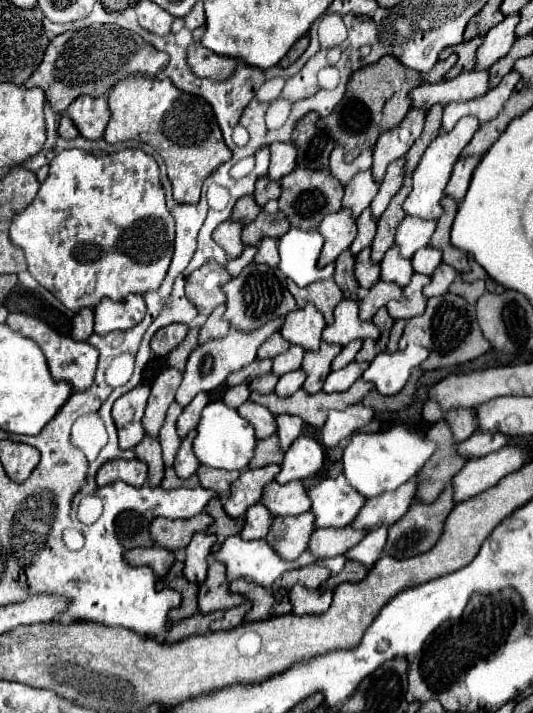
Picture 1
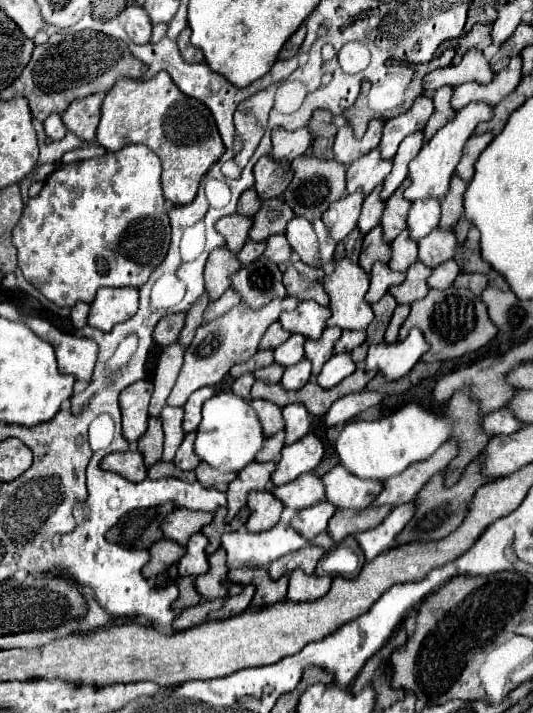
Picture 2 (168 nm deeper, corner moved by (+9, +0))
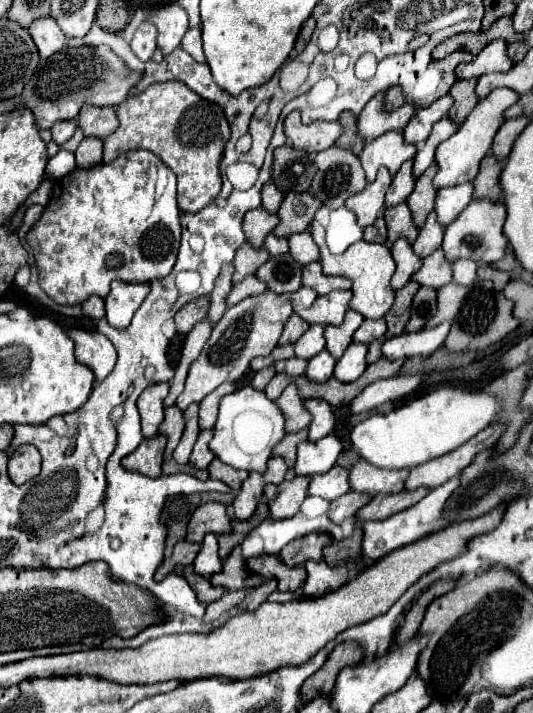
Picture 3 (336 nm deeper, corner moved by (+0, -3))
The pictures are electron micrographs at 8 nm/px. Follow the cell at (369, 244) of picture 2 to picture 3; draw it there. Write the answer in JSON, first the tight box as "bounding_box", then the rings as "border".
{"bounding_box":[384,201,418,245],"border":[[[406,201],[400,205],[388,207],[384,211],[384,219],[388,223],[388,245],[392,245],[394,239],[398,239],[398,235],[408,237],[410,243],[414,243],[414,239],[418,237],[418,227],[414,227],[414,219],[410,215]]]}

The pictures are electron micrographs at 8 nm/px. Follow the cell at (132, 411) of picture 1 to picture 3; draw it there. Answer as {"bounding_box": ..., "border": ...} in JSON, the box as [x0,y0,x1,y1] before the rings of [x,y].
{"bounding_box":[138,383,170,437],"border":[[[168,383],[150,385],[138,397],[138,411],[142,417],[144,437],[154,437],[158,433],[158,427],[164,419],[164,399],[168,395],[168,389],[170,389]]]}

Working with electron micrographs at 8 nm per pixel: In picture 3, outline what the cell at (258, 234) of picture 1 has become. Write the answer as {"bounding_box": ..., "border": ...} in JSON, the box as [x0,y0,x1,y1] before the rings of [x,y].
{"bounding_box":[274,191,322,237],"border":[[[290,191],[280,205],[280,211],[278,211],[280,223],[274,229],[274,233],[278,237],[290,237],[294,233],[306,231],[314,219],[314,213],[320,207],[322,207],[322,203],[318,203],[318,199],[314,199],[314,195],[310,191],[306,191],[306,193]]]}

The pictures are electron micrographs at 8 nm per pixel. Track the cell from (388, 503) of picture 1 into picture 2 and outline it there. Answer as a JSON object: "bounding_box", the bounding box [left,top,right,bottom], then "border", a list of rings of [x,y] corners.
{"bounding_box":[371,442,457,506],"border":[[[445,442],[431,458],[417,462],[405,472],[385,480],[381,494],[371,506],[401,506],[411,502],[431,476],[445,470],[445,466],[451,462],[451,458],[455,458],[455,454],[457,446],[453,442]]]}

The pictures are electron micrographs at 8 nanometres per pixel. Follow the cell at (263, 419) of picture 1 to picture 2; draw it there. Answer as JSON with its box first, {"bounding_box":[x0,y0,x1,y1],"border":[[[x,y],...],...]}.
{"bounding_box":[251,400,283,436],"border":[[[251,400],[251,408],[257,412],[257,418],[261,420],[261,430],[265,436],[273,436],[283,428],[283,418],[281,418],[281,408],[267,402],[267,400]]]}

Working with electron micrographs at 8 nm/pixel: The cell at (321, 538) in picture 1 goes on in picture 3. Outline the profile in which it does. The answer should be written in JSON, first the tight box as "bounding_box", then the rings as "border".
{"bounding_box":[358,487,428,521],"border":[[[420,487],[414,491],[400,491],[394,495],[376,495],[368,505],[364,505],[358,511],[358,519],[362,521],[378,521],[378,519],[386,519],[398,511],[404,511],[408,507],[412,507],[414,503],[418,503],[422,497],[428,495],[428,487]]]}

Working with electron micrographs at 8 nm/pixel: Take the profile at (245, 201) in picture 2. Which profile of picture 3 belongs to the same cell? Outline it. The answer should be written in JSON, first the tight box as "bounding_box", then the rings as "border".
{"bounding_box":[262,181,284,213],"border":[[[268,181],[264,185],[264,189],[262,189],[262,207],[266,211],[276,213],[278,207],[280,207],[280,203],[282,203],[282,199],[284,199],[284,191],[278,191],[278,187],[272,181]]]}

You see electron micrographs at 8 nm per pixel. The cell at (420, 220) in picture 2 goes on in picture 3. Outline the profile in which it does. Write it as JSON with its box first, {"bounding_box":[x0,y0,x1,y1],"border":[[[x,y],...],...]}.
{"bounding_box":[434,181,474,227],"border":[[[472,181],[440,189],[438,195],[436,195],[436,207],[434,207],[438,221],[444,227],[448,223],[452,223],[462,213],[462,209],[472,201],[472,193],[474,193]]]}

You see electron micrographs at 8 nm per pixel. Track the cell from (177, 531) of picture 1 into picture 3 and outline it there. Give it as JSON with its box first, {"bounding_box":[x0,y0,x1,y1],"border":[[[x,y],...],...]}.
{"bounding_box":[186,503,230,543],"border":[[[206,503],[200,505],[188,523],[188,535],[186,539],[190,543],[202,543],[206,533],[230,533],[230,517],[226,515],[226,505],[224,503]]]}

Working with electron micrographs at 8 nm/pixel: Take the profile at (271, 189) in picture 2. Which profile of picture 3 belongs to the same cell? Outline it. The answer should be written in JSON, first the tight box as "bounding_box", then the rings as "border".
{"bounding_box":[272,145,314,193],"border":[[[282,145],[274,151],[272,181],[284,193],[308,191],[314,179],[314,159],[306,151],[298,151],[290,145]]]}

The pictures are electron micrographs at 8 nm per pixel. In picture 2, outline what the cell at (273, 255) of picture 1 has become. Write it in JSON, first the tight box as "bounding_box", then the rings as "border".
{"bounding_box":[263,234,291,264],"border":[[[283,234],[269,236],[265,242],[267,242],[267,248],[265,248],[263,256],[265,256],[267,260],[273,260],[275,264],[283,264],[283,262],[289,260],[289,254],[291,254],[289,250],[291,250],[291,246],[289,246],[289,242],[287,242],[287,238],[285,238]]]}

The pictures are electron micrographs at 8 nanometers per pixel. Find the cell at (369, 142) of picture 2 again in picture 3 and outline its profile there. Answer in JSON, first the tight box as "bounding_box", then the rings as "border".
{"bounding_box":[358,91,416,141],"border":[[[384,91],[376,93],[366,103],[362,113],[358,115],[358,129],[366,141],[372,141],[372,139],[384,135],[386,131],[394,131],[394,129],[402,131],[408,125],[408,121],[412,119],[412,115],[416,113],[414,103],[404,103],[402,107],[388,111],[384,107],[384,97],[386,97]]]}

